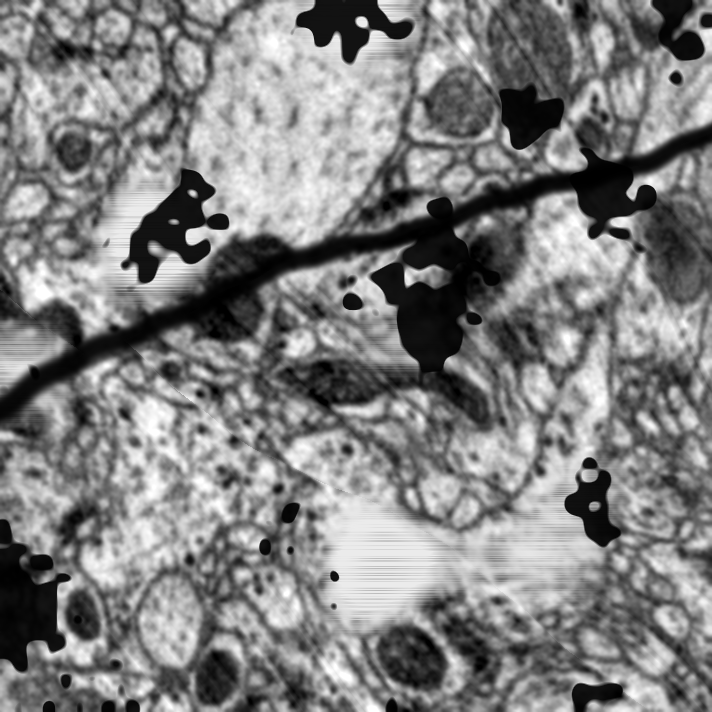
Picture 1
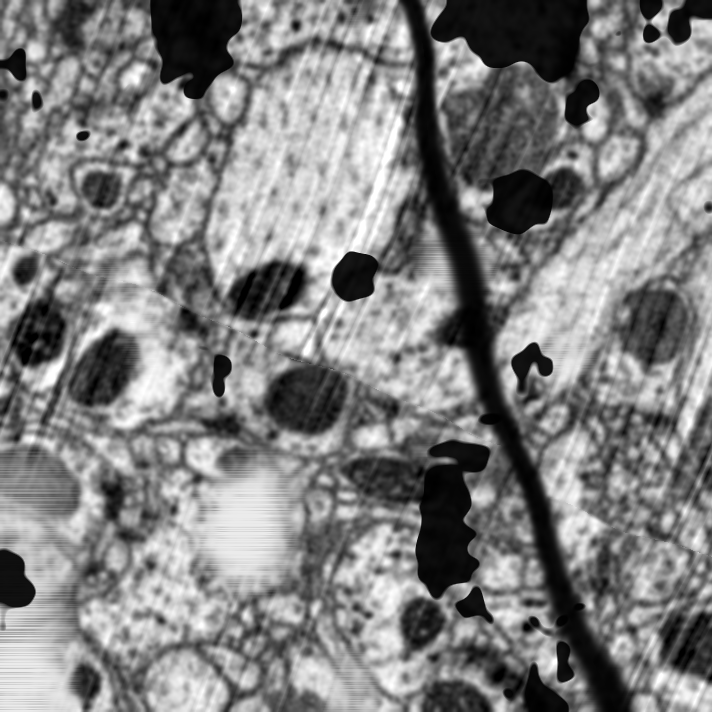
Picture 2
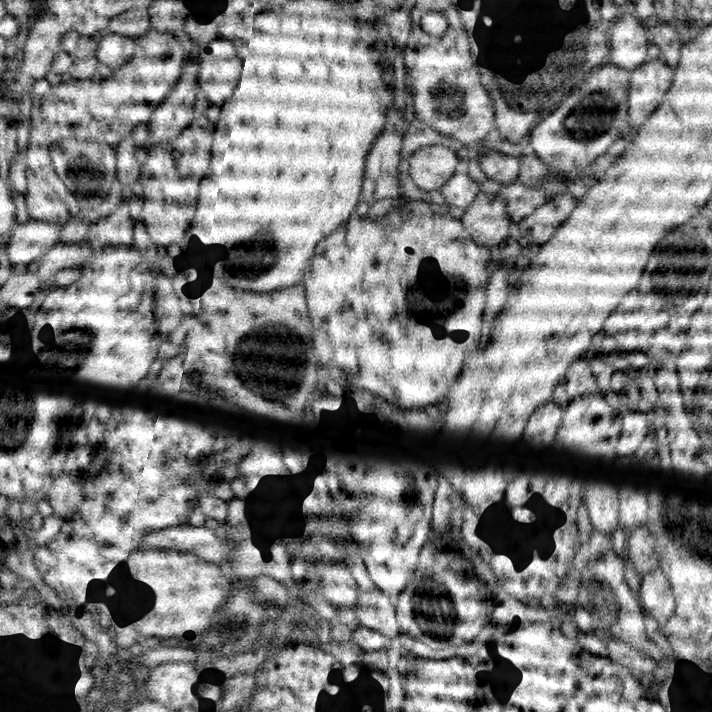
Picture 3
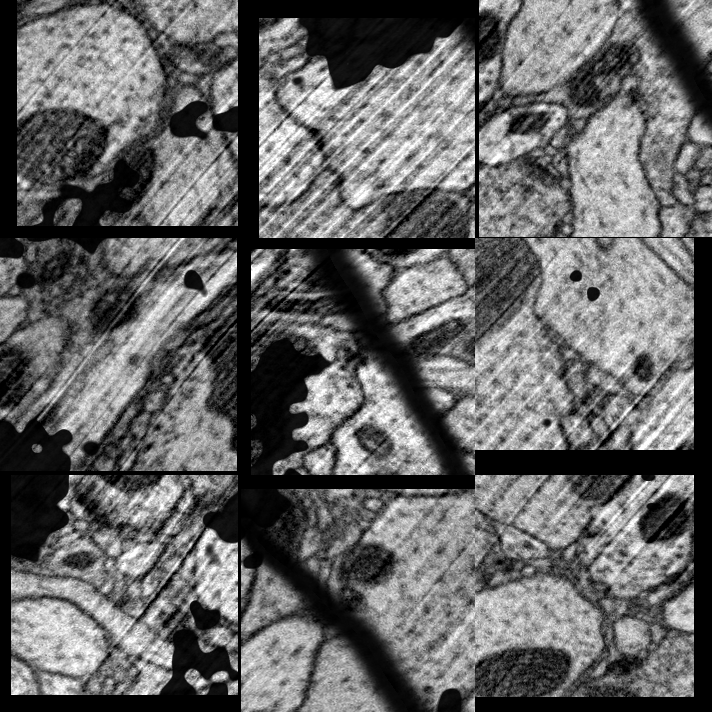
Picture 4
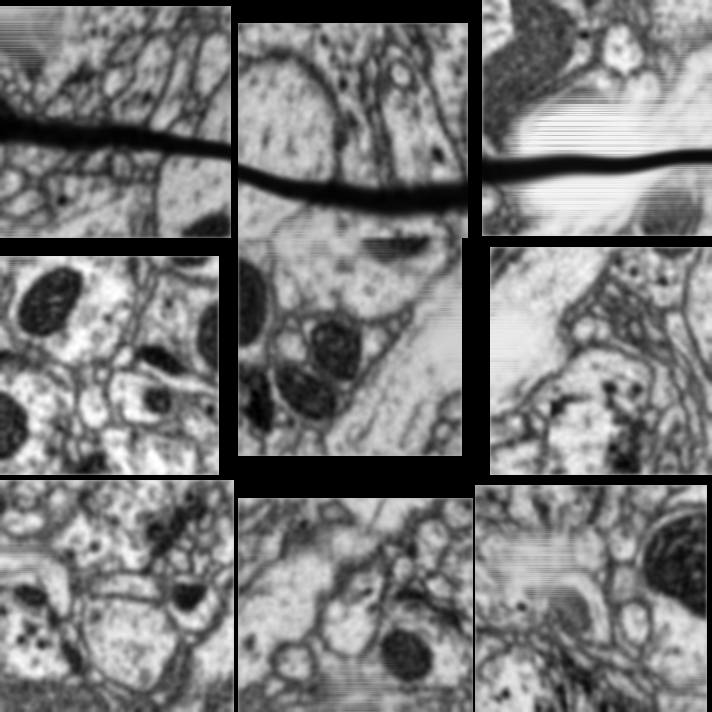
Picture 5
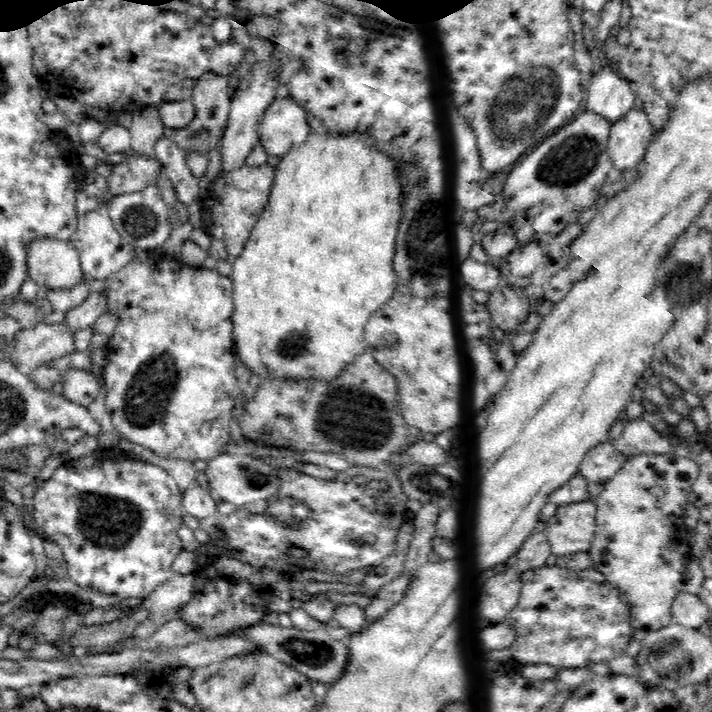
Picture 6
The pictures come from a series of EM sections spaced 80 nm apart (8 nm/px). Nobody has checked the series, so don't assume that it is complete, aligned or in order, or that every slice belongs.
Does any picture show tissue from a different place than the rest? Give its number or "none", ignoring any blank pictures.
4

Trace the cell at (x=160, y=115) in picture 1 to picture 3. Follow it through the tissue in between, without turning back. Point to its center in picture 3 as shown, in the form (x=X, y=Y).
(x=178, y=111)

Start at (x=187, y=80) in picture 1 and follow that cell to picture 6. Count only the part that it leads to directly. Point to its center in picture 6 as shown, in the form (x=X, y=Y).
(x=284, y=129)

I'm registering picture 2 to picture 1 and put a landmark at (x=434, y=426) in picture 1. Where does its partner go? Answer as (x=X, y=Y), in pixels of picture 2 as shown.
(x=498, y=512)

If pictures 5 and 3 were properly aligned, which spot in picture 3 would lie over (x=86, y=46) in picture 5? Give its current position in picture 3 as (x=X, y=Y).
(x=81, y=7)

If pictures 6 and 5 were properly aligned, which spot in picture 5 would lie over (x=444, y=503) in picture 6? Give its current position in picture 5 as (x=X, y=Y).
(x=302, y=412)

